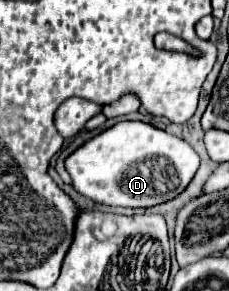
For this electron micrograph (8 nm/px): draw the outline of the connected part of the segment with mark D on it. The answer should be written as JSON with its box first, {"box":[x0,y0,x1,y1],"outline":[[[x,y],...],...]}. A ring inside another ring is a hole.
{"box":[65,122,199,208],"outline":[[[119,122],[77,148],[65,168],[79,194],[107,206],[149,208],[179,196],[199,168],[199,156],[189,144],[145,122]]]}

